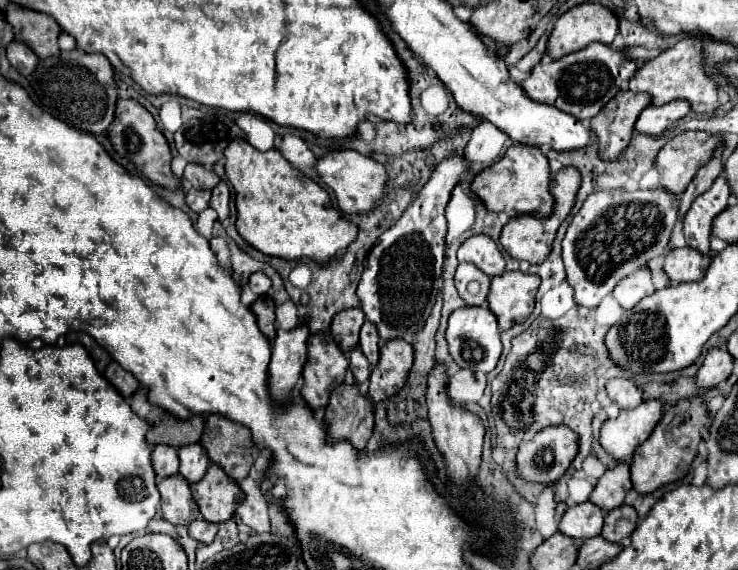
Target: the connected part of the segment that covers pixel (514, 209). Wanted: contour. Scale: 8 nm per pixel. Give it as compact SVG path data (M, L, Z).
M510 145L498 163L474 177L470 187L492 213L506 213L508 217L532 215L536 219L546 219L554 209L554 197L550 193L550 167L538 145Z

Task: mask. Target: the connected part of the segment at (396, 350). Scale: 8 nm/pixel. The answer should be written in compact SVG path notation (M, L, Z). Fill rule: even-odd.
M392 339L382 345L380 361L370 375L370 395L374 403L386 401L392 393L400 391L400 385L408 379L412 361L414 349L404 339Z

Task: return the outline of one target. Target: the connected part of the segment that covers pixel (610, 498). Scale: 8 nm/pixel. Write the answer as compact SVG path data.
M618 463L618 465L606 469L606 473L598 479L596 489L590 495L590 501L594 505L600 505L606 511L612 511L624 503L624 497L628 493L628 485L632 489L630 465Z

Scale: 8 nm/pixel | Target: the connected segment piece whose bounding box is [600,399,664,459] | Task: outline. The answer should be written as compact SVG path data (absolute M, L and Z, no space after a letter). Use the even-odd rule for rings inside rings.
M646 399L634 409L622 409L616 419L608 419L602 425L600 443L616 459L626 459L650 437L662 415L664 403L660 399Z

